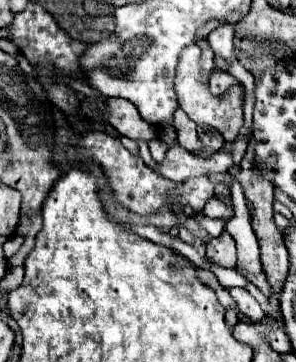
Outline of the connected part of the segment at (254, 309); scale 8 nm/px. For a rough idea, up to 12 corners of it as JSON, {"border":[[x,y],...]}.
{"border":[[230,289],[238,309],[254,323],[266,317],[246,289]]}

